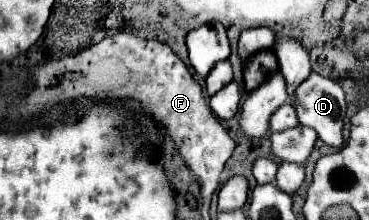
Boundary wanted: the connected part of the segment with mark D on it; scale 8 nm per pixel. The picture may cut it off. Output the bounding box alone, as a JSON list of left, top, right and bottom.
[295,72,347,148]

